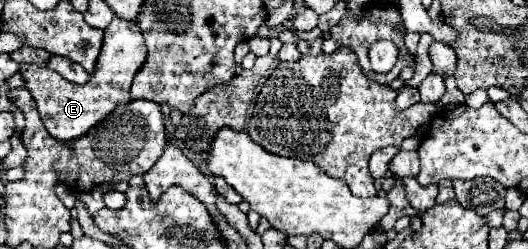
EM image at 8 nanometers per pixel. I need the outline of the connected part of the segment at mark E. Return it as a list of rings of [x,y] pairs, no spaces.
[[[115,16],[113,22],[105,28],[105,38],[97,60],[97,68],[91,74],[91,80],[87,84],[77,86],[65,80],[61,74],[49,68],[37,68],[33,64],[21,64],[19,74],[23,76],[25,88],[31,92],[37,104],[39,116],[47,132],[53,134],[53,138],[67,142],[83,136],[89,128],[101,122],[117,104],[131,102],[129,88],[141,64],[145,64],[145,56],[147,56],[147,48],[145,48],[141,30],[137,28],[137,22],[127,22]]]

